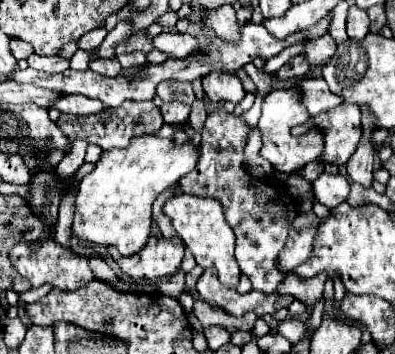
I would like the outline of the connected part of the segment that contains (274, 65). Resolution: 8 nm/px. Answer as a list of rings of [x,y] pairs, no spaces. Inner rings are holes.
[[[306,41],[285,48],[277,56],[266,61],[263,71],[268,74],[276,72],[280,69],[291,57],[299,55],[303,52]]]

